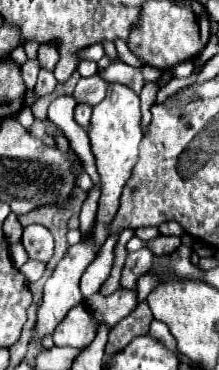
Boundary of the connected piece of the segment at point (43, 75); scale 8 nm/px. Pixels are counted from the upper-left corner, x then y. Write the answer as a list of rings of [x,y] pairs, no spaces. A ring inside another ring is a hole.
[[[40,70],[38,82],[36,82],[36,86],[34,86],[34,92],[36,92],[38,96],[46,96],[46,94],[50,94],[54,88],[56,88],[56,78],[54,78],[52,70]]]

